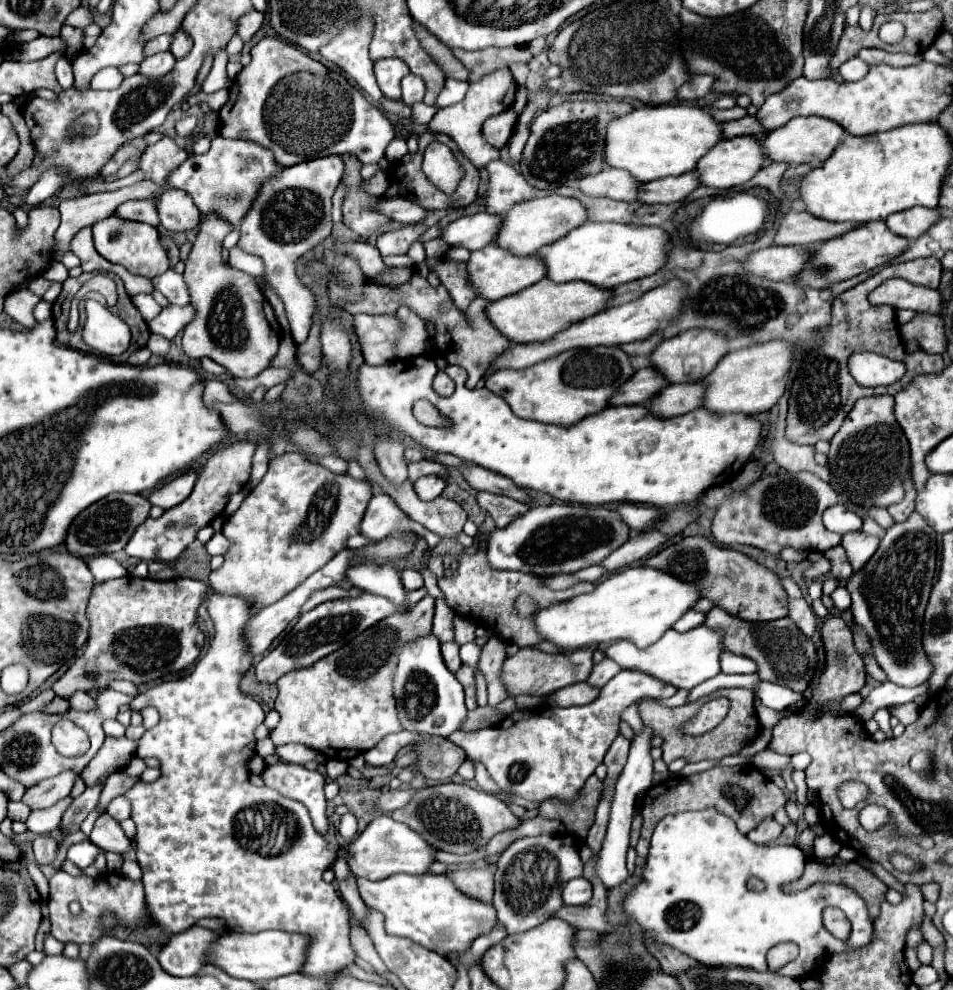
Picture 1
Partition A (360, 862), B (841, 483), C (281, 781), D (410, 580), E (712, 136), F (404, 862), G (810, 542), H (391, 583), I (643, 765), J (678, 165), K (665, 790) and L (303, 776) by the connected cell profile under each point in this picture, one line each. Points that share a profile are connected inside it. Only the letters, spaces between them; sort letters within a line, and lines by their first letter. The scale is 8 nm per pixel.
A F
B
C L
D
E J
G
H
I
K

